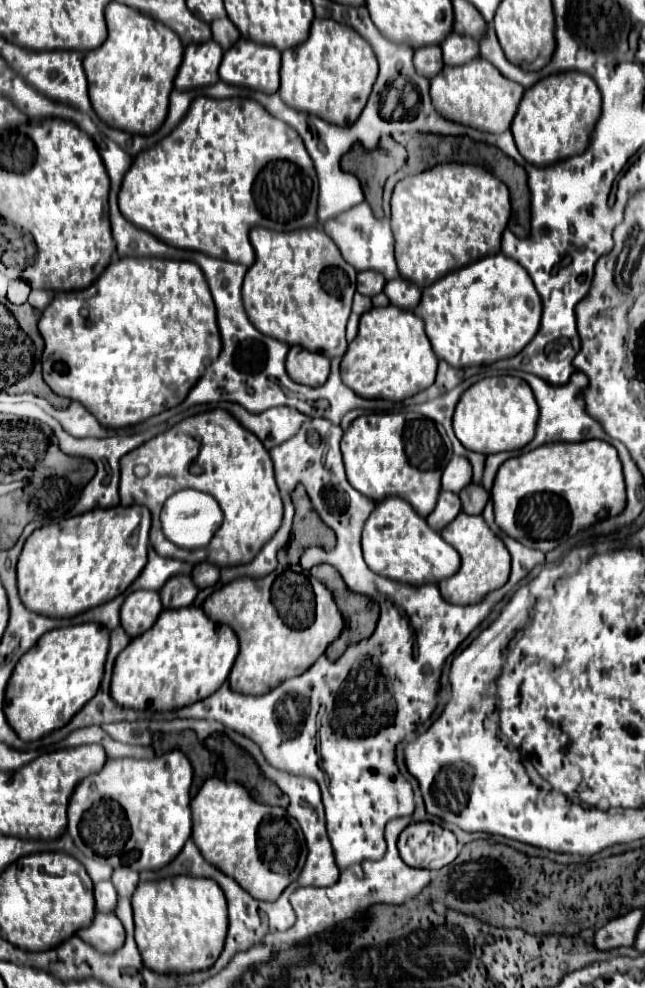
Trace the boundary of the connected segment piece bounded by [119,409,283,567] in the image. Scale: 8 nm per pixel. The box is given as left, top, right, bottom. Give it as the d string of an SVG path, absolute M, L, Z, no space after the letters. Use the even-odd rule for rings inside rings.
M213 409L203 415L189 417L165 433L159 433L155 439L143 443L143 447L127 453L121 459L119 495L123 507L137 503L145 505L151 511L153 523L149 541L153 549L159 551L159 555L189 563L209 561L217 567L251 563L261 547L277 533L283 517L283 503L275 485L273 463L267 449L225 409ZM137 465L145 465L149 469L147 475L137 477ZM177 489L199 489L203 493L209 493L219 501L225 513L223 525L213 535L211 543L203 549L183 551L167 541L161 531L161 507L165 499Z

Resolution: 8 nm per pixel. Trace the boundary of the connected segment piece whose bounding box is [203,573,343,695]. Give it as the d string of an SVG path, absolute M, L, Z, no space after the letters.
M275 575L261 579L243 577L227 583L211 597L205 599L203 611L209 619L229 625L239 639L239 655L229 673L229 687L235 693L243 695L263 695L275 689L283 679L305 673L325 649L339 637L343 629L343 617L333 601L333 595L327 593L327 587L313 577L313 595L315 595L315 621L303 631L289 629L271 603L271 583Z

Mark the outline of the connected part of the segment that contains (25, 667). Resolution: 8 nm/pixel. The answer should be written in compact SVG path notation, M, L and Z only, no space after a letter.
M99 623L55 629L43 635L23 659L19 659L7 689L5 717L23 741L37 741L55 729L65 727L71 717L95 695L103 677L103 665L109 649L109 631Z

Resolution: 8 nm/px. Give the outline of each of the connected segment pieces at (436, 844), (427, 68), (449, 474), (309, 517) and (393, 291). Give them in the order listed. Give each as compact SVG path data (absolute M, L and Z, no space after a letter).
M411 821L401 831L397 847L401 859L411 867L439 869L459 855L453 831L431 821Z
M429 45L429 47L415 49L413 63L415 63L415 69L419 71L419 75L423 75L423 77L427 77L427 79L433 79L433 77L443 69L441 47Z
M453 457L443 471L443 491L459 493L471 483L471 463L467 457Z
M299 485L295 489L295 519L293 519L291 541L287 545L289 563L297 565L299 557L309 547L333 549L335 547L335 533L315 515L305 489Z
M401 277L393 279L393 281L387 281L387 287L383 289L383 293L389 297L391 305L395 305L399 309L403 307L407 311L415 309L417 303L421 301L421 289L415 283L407 281L407 279L401 279Z

